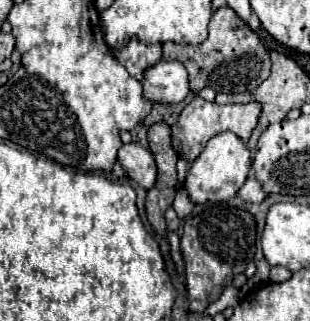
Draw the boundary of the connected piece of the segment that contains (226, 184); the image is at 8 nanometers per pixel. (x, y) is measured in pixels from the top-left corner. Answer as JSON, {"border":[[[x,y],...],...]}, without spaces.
{"border":[[[223,132],[213,136],[207,142],[205,150],[199,154],[199,158],[191,164],[191,170],[187,174],[185,188],[191,200],[197,204],[205,204],[205,202],[225,202],[233,198],[249,176],[251,158],[253,158],[253,152],[247,150],[247,144],[237,134]]]}

